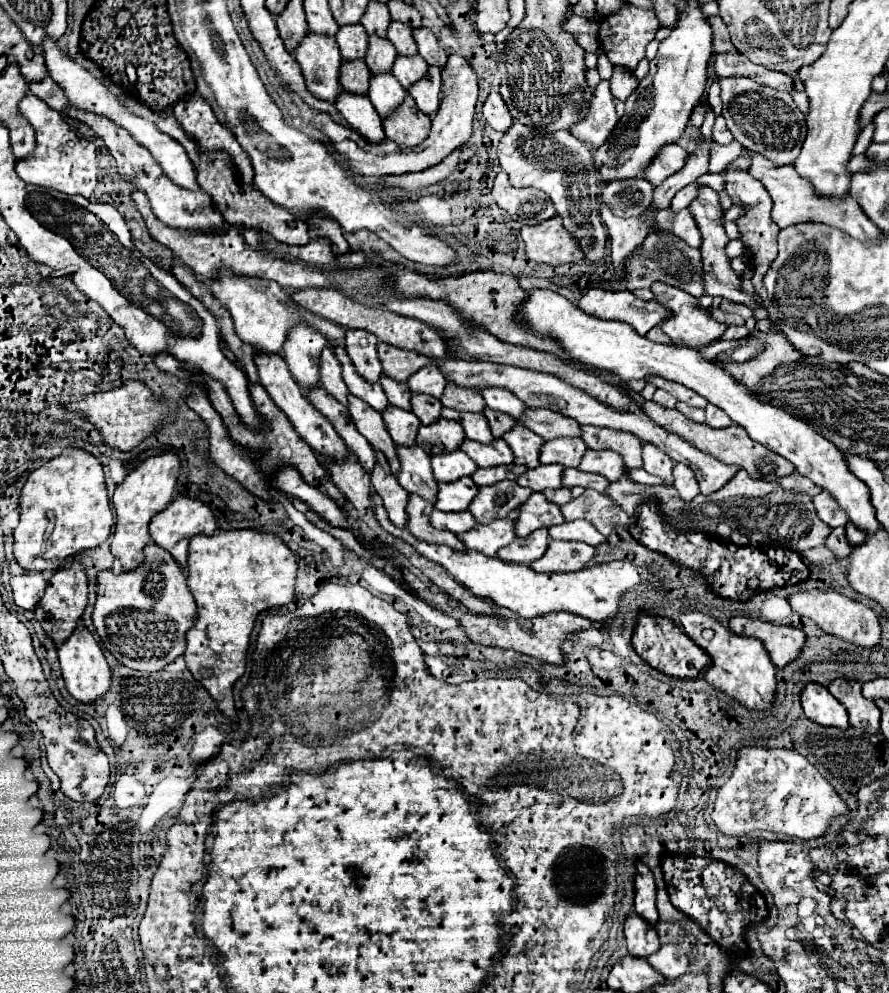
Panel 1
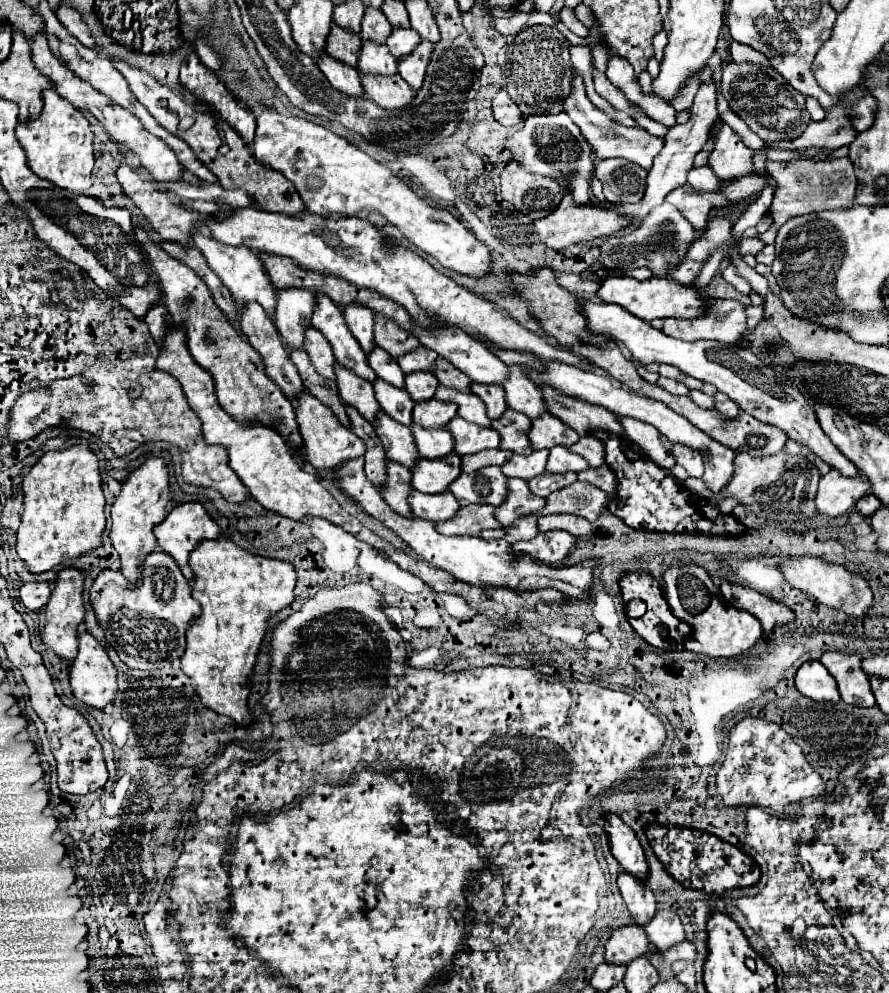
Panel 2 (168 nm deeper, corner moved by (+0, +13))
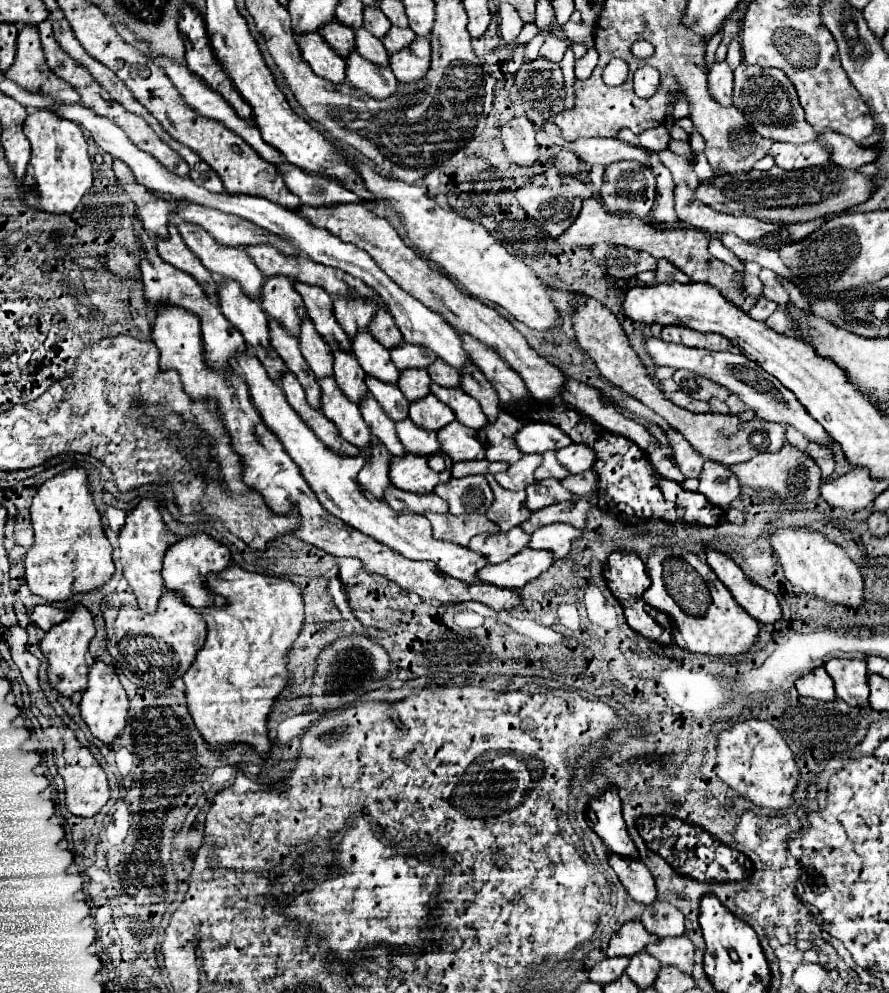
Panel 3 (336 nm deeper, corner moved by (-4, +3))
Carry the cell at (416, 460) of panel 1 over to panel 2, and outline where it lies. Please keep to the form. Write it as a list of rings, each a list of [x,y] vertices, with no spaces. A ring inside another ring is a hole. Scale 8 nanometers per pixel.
[[[384,411],[378,413],[378,427],[376,433],[384,445],[386,457],[394,463],[400,463],[408,469],[412,469],[420,461],[420,453],[416,449],[416,441],[412,435],[412,429],[406,425],[396,423]]]

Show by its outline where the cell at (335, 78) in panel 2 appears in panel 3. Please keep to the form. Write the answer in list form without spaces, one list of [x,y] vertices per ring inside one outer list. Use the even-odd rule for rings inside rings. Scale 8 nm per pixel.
[[[306,33],[296,35],[296,43],[302,51],[304,61],[312,67],[312,71],[332,83],[344,81],[344,59],[332,51],[332,47],[318,35]]]

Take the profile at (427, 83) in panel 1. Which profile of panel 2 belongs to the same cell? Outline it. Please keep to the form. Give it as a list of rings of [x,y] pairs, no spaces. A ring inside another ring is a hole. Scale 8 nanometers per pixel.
[[[422,41],[420,47],[416,47],[416,51],[412,51],[412,55],[404,57],[402,61],[398,61],[398,73],[402,75],[402,79],[412,89],[420,89],[422,87],[432,51],[434,51],[434,45],[428,43],[428,41]]]

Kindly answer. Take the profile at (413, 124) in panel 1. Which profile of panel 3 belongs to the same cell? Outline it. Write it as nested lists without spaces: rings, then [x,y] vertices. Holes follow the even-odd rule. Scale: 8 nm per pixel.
[[[350,51],[344,61],[346,81],[350,81],[354,89],[360,89],[362,93],[368,93],[378,99],[386,99],[396,91],[398,81],[390,67],[374,65],[372,61],[360,57],[356,51]]]

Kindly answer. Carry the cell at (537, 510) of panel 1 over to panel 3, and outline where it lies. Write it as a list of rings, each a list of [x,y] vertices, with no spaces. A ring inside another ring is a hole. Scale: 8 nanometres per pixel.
[[[486,475],[486,481],[494,493],[494,503],[492,507],[486,511],[486,515],[502,529],[502,531],[510,531],[512,527],[520,525],[522,521],[526,521],[532,513],[526,509],[526,493],[524,491],[508,491],[504,487],[500,487],[494,479],[494,475]]]

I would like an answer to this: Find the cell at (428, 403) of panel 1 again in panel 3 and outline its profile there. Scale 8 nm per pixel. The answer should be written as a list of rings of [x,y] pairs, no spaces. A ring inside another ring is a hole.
[[[404,369],[398,377],[398,387],[408,401],[416,401],[430,393],[430,375],[426,369]]]

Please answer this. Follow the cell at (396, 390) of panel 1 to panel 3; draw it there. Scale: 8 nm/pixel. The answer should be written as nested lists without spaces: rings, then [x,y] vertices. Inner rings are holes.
[[[366,329],[358,331],[358,335],[350,339],[350,349],[352,349],[354,357],[358,359],[360,367],[368,375],[372,375],[384,383],[398,381],[400,371],[396,369],[396,365],[392,365],[390,351],[384,345],[380,345]]]

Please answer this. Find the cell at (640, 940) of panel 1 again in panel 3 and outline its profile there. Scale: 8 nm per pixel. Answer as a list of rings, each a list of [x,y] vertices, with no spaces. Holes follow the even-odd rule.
[[[616,853],[608,855],[608,865],[616,871],[622,885],[630,893],[630,897],[642,905],[650,905],[656,901],[656,885],[648,867],[640,859],[622,857]]]

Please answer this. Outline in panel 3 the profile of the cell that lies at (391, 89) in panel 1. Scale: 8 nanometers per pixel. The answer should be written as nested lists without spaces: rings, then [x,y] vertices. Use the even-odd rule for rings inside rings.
[[[364,27],[356,31],[356,49],[368,61],[374,61],[378,65],[388,65],[388,51],[384,49],[382,41],[374,37],[370,31],[366,31]]]

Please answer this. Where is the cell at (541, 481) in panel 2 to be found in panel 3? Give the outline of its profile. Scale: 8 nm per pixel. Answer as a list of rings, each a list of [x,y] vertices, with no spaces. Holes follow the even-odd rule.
[[[554,478],[542,479],[542,481],[536,481],[532,485],[526,487],[526,507],[530,511],[538,511],[538,509],[544,509],[544,507],[550,507],[554,503],[560,503],[560,501],[568,501],[572,495],[570,491],[566,491],[560,481]]]

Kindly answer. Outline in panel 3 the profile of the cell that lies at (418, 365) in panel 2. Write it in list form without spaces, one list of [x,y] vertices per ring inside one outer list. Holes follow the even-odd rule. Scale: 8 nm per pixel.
[[[406,341],[390,349],[390,353],[392,353],[392,363],[398,367],[398,371],[412,367],[426,369],[432,361],[436,361],[436,353],[432,353],[432,349],[420,349],[416,345],[408,345]]]

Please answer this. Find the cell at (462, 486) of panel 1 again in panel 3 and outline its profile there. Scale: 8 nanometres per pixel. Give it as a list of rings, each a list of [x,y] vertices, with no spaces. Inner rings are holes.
[[[404,453],[402,457],[392,457],[390,461],[390,483],[398,489],[408,489],[412,493],[430,493],[434,485],[450,479],[452,461],[446,457],[446,469],[434,471],[428,467],[426,457]]]

